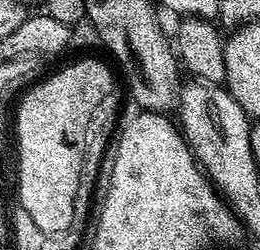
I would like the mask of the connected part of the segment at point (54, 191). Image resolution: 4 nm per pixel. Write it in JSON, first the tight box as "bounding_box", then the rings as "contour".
{"bounding_box":[20,60,119,233],"contour":[[[79,60],[48,80],[47,77],[40,79],[23,97],[27,100],[27,105],[20,110],[26,212],[35,216],[35,222],[41,223],[45,233],[60,232],[76,223],[75,207],[79,204],[79,187],[83,184],[83,163],[98,165],[108,151],[111,127],[119,112],[119,88],[114,74],[101,61]]]}

